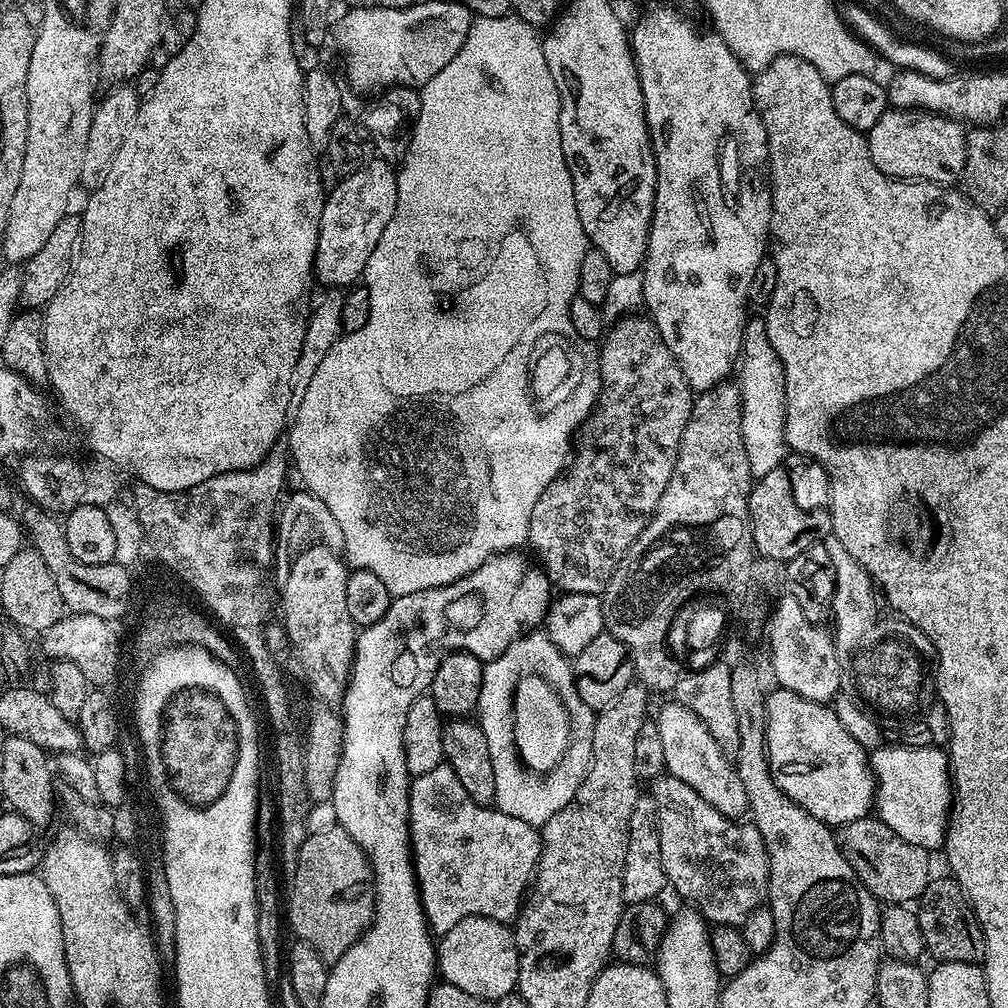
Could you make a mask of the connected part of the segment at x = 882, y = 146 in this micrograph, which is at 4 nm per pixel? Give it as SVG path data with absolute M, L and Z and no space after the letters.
M889 107L866 135L870 158L882 174L941 186L955 185L964 175L966 132L959 120L936 112Z

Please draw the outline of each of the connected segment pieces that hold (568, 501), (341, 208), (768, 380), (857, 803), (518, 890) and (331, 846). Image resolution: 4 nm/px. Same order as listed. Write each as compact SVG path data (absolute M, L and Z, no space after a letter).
M629 315L628 322L622 323L614 332L609 331L602 340L598 373L598 380L602 387L599 399L604 401L604 408L608 408L604 416L612 416L612 420L600 420L600 424L608 424L608 428L604 428L604 436L608 436L612 444L628 444L628 448L644 448L644 444L656 444L656 448L652 448L652 464L570 464L562 478L545 490L542 498L538 498L530 514L527 543L532 544L533 550L536 551L535 559L547 572L549 581L555 587L556 584L560 587L561 593L577 592L591 596L603 593L614 570L622 562L630 546L634 546L638 534L642 534L642 530L652 519L652 514L670 478L674 475L676 453L680 450L682 434L692 413L694 393L688 387L674 354L669 354L668 448L660 448L660 432L652 432L652 420L640 420L640 416L636 416L636 408L640 408L640 400L648 400L644 392L652 392L652 360L660 360L660 352L664 352L667 346L656 333L656 326L651 319L644 317L643 320L642 317L635 316Z
M373 158L357 172L347 173L341 179L344 181L325 195L314 265L314 276L319 283L321 280L329 284L329 289L340 290L343 284L355 285L363 277L366 262L394 215L394 206L398 202L396 173L393 165Z
M749 319L744 325L744 343L740 345L738 372L740 377L740 425L750 474L759 478L785 463L784 452L789 446L784 441L784 371L774 346L770 346L763 319Z
M777 687L766 696L768 769L782 794L823 824L839 826L860 820L874 808L876 782L869 753L838 722L835 707L802 698Z
M441 762L438 766L434 766L434 770L426 770L426 774L415 777L409 783L408 830L412 846L412 859L416 865L416 884L420 888L420 900L424 903L424 919L427 920L428 927L433 933L443 934L454 930L454 926L458 926L458 922L462 922L462 918L467 916L486 916L491 920L512 922L520 915L522 901L525 899L524 891L527 888L529 891L530 885L533 883L536 875L536 866L540 862L540 852L544 849L542 832L537 825L522 822L518 818L500 811L495 806L474 802L474 798L470 798L470 794L466 794L466 786L462 786L462 782L458 782L458 774L452 768L452 765L447 762Z
M331 826L325 832L314 831L308 834L304 840L304 844L301 846L300 850L295 853L294 864L296 864L296 869L292 872L292 885L288 888L288 896L286 892L286 908L288 904L288 924L297 932L299 939L304 941L314 950L319 952L322 959L329 966L335 964L338 958L342 958L342 954L350 948L350 946L363 935L365 928L371 923L372 913L374 911L373 905L370 903L370 861L367 856L365 856L364 851L359 848L354 842L354 838L350 838L350 834L346 834L346 830L339 826Z

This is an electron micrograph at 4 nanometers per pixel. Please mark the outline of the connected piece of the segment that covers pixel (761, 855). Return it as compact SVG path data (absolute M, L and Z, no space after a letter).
M667 774L656 777L650 786L650 795L655 799L656 806L656 824L659 826L659 845L661 847L662 866L665 879L676 888L677 892L687 900L704 918L712 924L722 925L731 924L733 926L741 925L747 920L750 913L756 908L763 907L768 897L768 876L769 876L769 858L768 848L765 846L761 832L758 831L756 825L750 820L739 820L723 815L720 811L715 810L696 790L687 786L686 782L681 779L674 778Z

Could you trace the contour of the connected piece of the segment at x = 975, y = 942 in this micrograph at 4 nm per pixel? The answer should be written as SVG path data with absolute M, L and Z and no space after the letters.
M929 879L926 890L920 895L918 907L915 909L918 926L922 930L925 949L933 952L937 961L966 962L974 964L983 961L984 935L980 924L976 921L964 891L960 889L955 879Z

